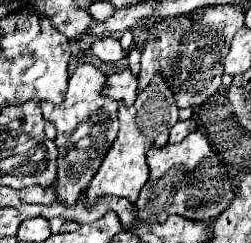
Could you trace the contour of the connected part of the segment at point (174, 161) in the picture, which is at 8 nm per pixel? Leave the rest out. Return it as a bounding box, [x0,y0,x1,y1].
[135,131,235,223]

